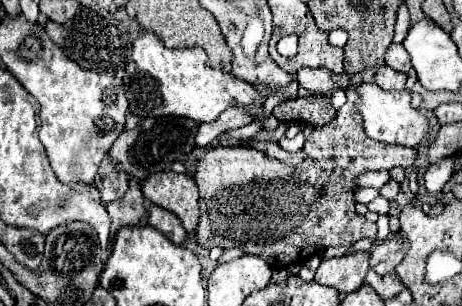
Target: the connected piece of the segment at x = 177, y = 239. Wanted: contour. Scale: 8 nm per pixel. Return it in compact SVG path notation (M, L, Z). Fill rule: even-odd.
M151 206L149 208L147 222L149 222L149 226L163 232L173 244L183 244L183 240L187 236L185 228L181 226L181 220L175 214L171 214L169 210L161 208L161 206Z

